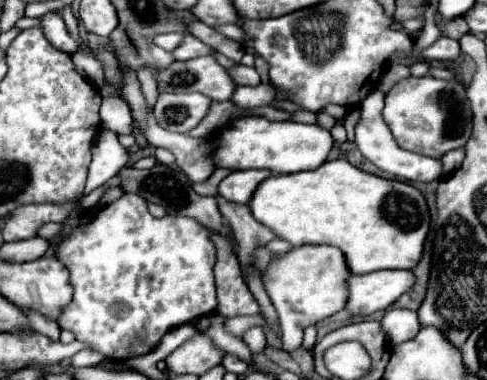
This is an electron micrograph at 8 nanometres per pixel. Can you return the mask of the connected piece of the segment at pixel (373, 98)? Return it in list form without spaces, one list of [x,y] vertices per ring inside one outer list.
[[[375,89],[363,103],[361,103],[361,117],[355,125],[355,143],[359,147],[359,151],[371,161],[375,163],[379,169],[393,173],[395,177],[407,179],[407,181],[435,181],[443,177],[443,163],[439,159],[431,159],[425,155],[415,155],[411,151],[403,151],[401,147],[397,147],[381,111],[383,111],[383,93],[379,89]]]

